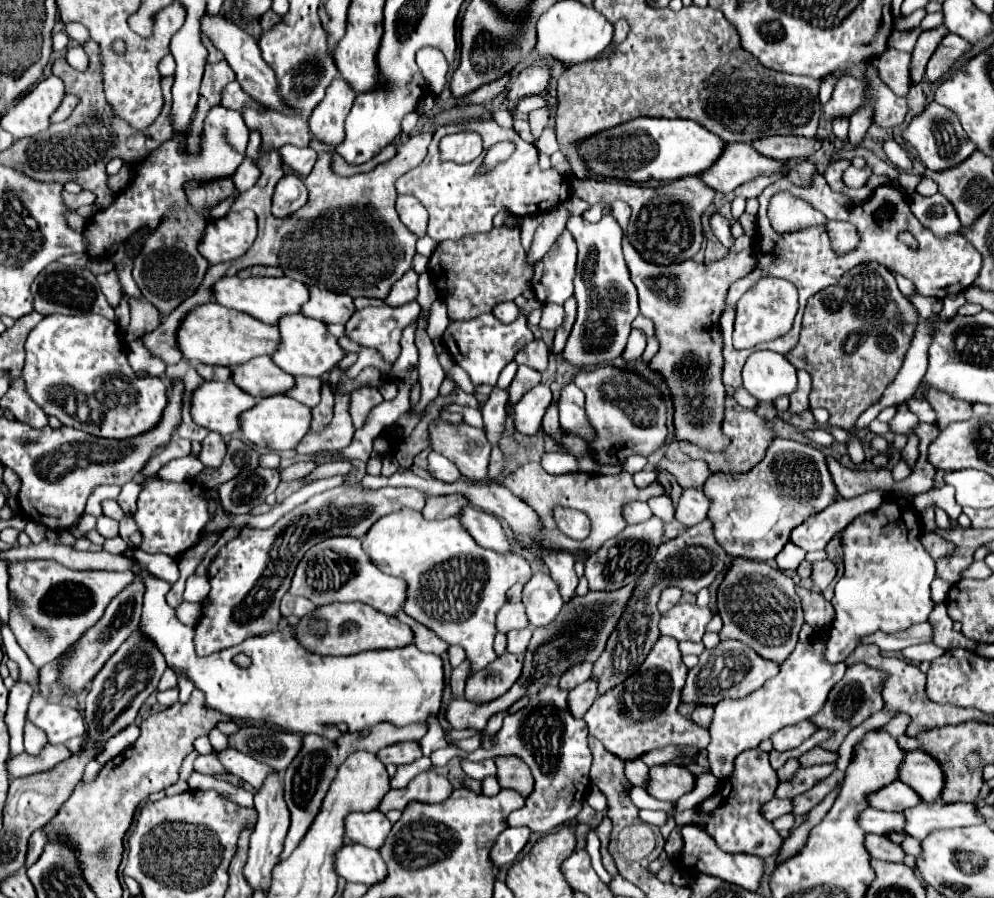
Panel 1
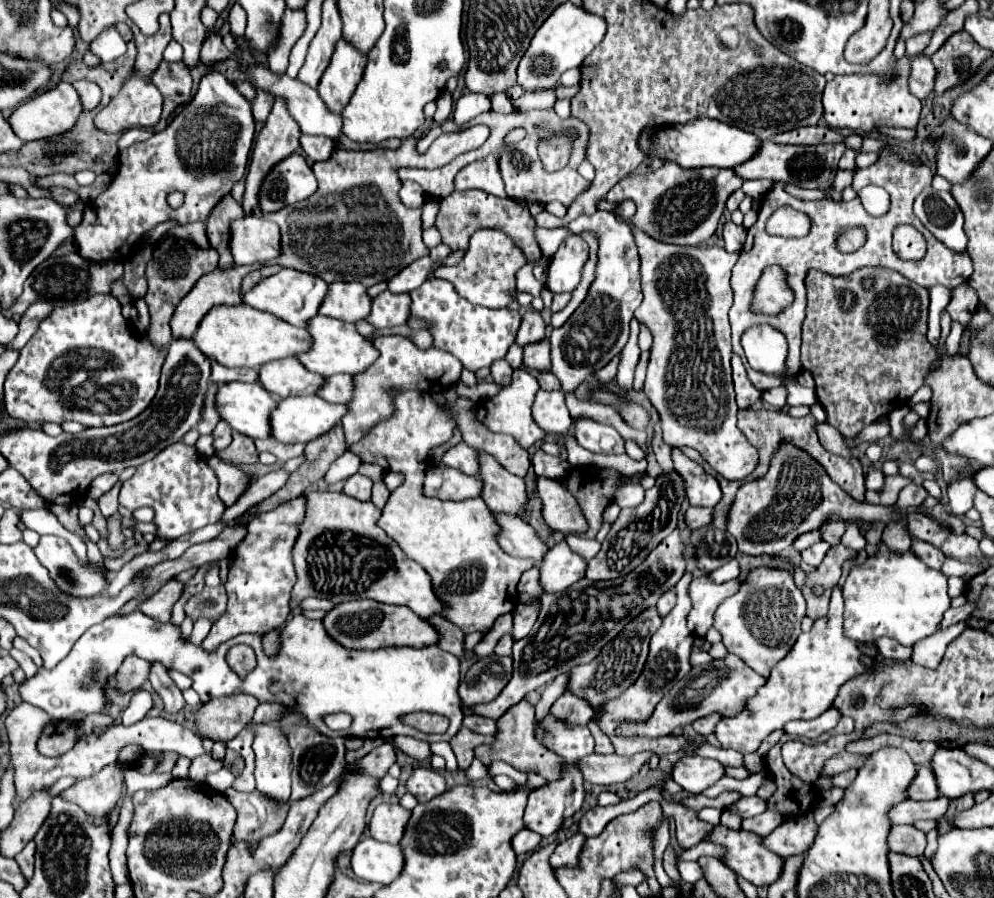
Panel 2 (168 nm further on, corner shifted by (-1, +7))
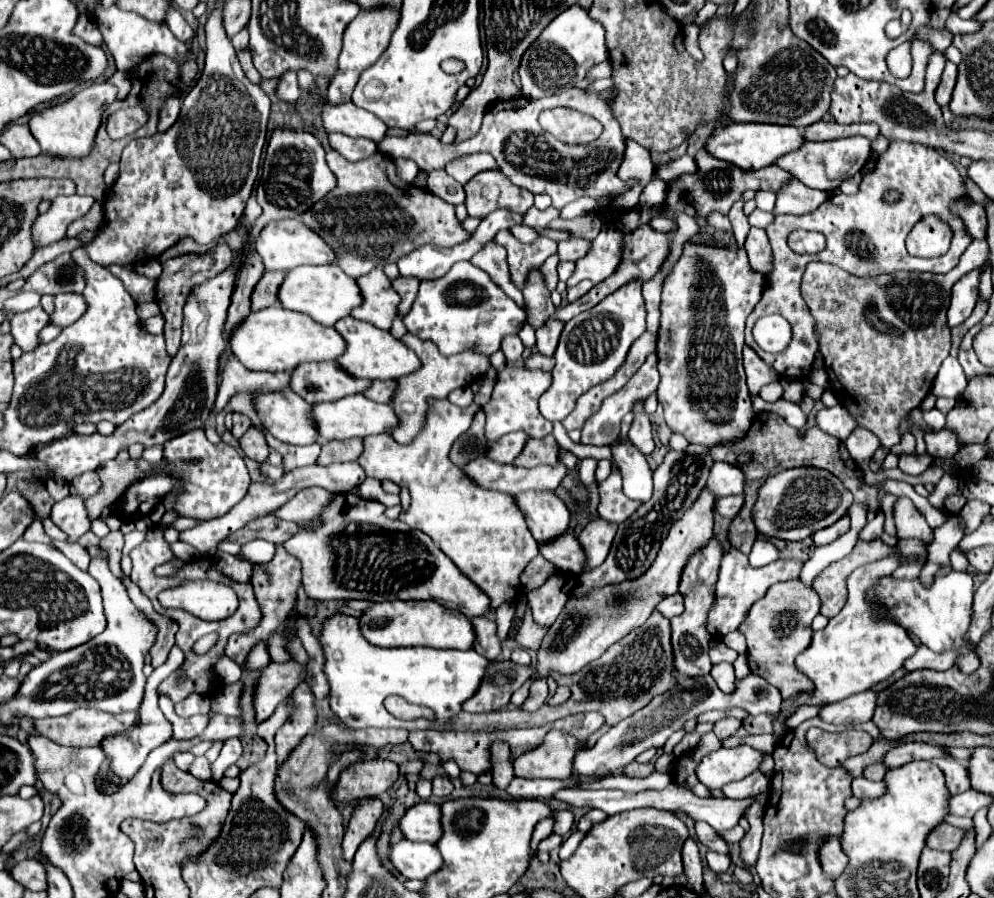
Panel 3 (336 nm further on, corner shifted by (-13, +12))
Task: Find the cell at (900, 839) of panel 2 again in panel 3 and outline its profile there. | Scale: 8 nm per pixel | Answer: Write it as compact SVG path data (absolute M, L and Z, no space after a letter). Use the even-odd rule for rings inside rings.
M943 824L943 826L937 826L935 830L931 830L927 834L925 846L927 848L935 848L935 850L947 850L947 852L951 852L961 842L961 836L963 836L961 828Z

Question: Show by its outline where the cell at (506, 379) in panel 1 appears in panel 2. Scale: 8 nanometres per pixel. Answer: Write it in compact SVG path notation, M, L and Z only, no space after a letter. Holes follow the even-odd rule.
M513 343L513 345L509 347L509 351L507 351L505 359L511 363L511 367L513 367L513 369L517 369L517 367L523 363L523 349L521 349L517 343Z

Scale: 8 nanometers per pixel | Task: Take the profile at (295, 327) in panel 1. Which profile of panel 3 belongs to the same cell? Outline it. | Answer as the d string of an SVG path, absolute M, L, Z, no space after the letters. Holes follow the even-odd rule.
M351 316L341 318L335 324L335 330L343 336L347 348L345 352L335 360L347 374L353 374L355 378L379 378L379 380L395 380L403 374L409 374L421 366L419 358L415 356L413 350L409 350L403 342L393 338L387 330L379 330L363 320L355 320Z

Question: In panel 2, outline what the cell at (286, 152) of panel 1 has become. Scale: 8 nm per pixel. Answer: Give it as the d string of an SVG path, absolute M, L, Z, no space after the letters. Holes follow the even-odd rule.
M302 134L300 146L306 156L313 161L327 161L331 157L331 151L335 151L335 141L320 135Z

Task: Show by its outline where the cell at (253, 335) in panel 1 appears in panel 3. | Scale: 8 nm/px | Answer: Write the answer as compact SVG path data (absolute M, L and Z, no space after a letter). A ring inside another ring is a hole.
M267 306L259 312L251 312L229 334L229 346L233 356L249 370L293 370L301 362L335 360L345 350L345 342L337 330L319 326L305 314L287 310L283 306Z

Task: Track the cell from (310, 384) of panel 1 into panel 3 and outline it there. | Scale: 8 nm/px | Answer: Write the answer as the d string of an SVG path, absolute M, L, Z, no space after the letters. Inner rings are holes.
M371 380L371 386L363 390L363 396L375 402L383 402L389 404L393 390L395 390L395 380Z

